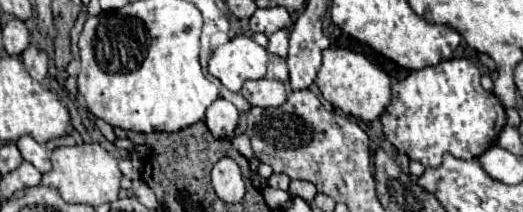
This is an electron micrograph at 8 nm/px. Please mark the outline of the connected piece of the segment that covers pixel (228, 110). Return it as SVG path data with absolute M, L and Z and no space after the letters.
M216 99L206 113L206 125L210 129L210 133L216 139L224 139L224 137L232 137L236 123L238 123L238 109L226 101L226 99Z

